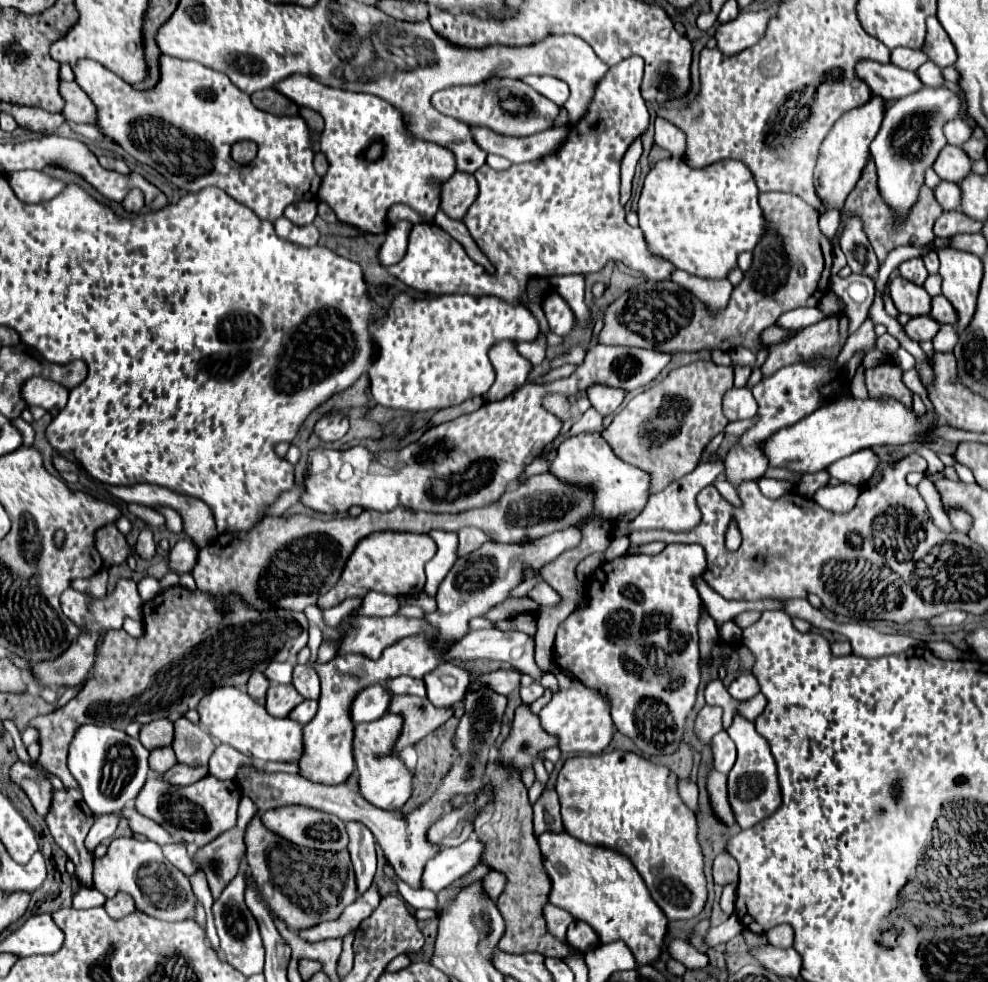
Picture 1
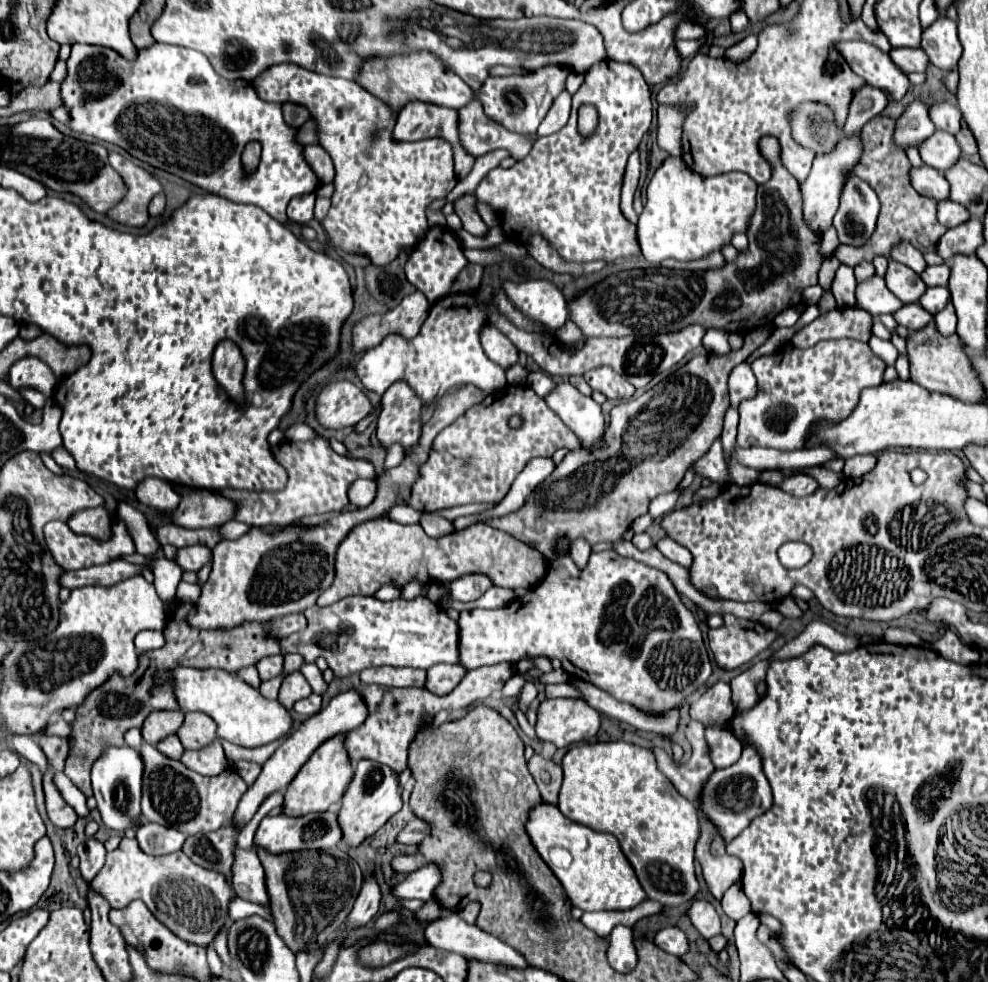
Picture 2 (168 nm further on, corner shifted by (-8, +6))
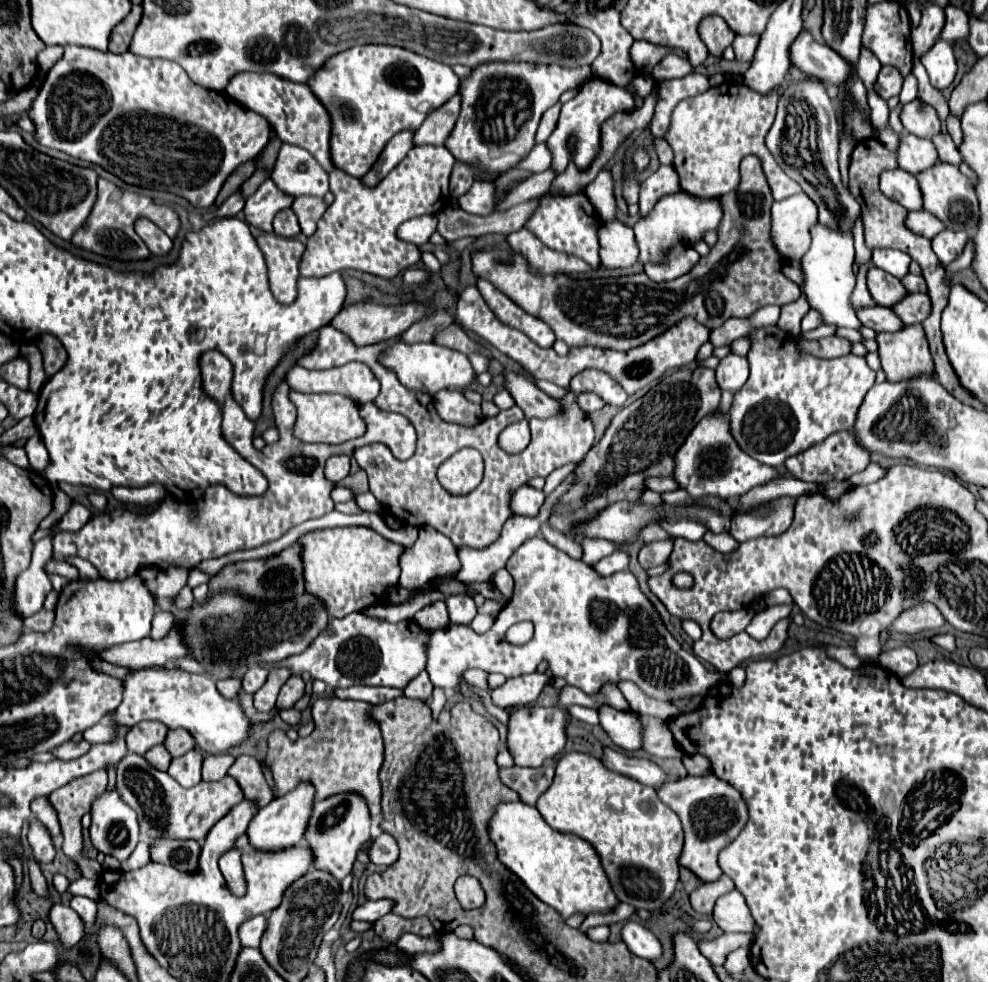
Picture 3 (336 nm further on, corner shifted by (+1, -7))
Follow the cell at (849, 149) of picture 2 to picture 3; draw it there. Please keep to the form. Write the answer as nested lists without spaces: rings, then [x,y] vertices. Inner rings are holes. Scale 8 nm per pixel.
[[[804,192],[772,204],[770,238],[782,258],[800,260],[806,254],[810,248],[810,226],[816,224],[816,216],[818,210]]]

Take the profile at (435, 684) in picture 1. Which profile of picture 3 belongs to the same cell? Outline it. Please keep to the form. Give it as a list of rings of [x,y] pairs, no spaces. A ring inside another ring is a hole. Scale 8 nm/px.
[[[420,672],[414,680],[410,680],[410,684],[402,690],[406,698],[420,698],[420,700],[428,700],[432,696],[432,682],[428,678],[428,672]]]

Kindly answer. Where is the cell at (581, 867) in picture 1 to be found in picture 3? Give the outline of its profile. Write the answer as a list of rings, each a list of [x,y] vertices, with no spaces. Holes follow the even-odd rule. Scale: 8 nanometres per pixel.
[[[520,800],[498,804],[490,818],[490,840],[496,846],[500,864],[564,918],[574,912],[610,912],[618,904],[596,850],[576,834],[560,834],[550,828],[534,806],[526,806]]]

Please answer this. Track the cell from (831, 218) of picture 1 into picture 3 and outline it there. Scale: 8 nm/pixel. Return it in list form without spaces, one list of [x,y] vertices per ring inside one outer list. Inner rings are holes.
[[[802,296],[798,302],[792,302],[792,304],[788,304],[788,306],[782,308],[778,326],[784,332],[788,332],[790,336],[800,336],[800,322],[806,316],[808,310],[810,310],[810,306],[806,304],[806,298]]]

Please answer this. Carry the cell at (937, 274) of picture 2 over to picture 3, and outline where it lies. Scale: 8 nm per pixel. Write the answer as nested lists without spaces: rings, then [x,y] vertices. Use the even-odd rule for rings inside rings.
[[[908,272],[900,282],[904,284],[904,288],[908,292],[926,292],[926,282],[924,282],[922,276],[916,276],[916,274],[910,274]]]

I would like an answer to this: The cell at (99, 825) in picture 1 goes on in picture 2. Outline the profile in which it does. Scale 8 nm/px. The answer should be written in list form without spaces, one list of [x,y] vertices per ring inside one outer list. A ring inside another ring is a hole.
[[[87,839],[83,845],[79,845],[77,855],[81,859],[81,875],[85,881],[91,881],[97,871],[103,867],[105,863],[105,845],[99,839]]]

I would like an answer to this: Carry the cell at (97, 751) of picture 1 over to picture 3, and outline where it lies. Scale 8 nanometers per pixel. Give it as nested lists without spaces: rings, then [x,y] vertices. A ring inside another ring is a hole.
[[[104,792],[92,806],[92,844],[102,852],[114,856],[118,862],[128,860],[138,844],[136,812],[128,808],[118,792]]]

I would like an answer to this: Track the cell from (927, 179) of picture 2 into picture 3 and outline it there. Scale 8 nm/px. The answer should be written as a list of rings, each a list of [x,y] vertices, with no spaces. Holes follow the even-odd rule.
[[[884,170],[880,176],[880,192],[902,204],[906,210],[922,210],[922,192],[918,182],[906,170]]]

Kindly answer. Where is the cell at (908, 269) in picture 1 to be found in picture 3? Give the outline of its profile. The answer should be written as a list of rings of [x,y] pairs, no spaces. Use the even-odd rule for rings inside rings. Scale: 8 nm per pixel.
[[[876,248],[872,250],[872,262],[874,266],[886,270],[888,274],[902,278],[908,272],[910,256],[900,252],[900,250],[890,250],[890,248]]]

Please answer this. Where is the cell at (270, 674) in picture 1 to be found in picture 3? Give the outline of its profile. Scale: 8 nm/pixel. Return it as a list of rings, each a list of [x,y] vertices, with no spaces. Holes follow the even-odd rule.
[[[250,666],[248,672],[242,678],[242,690],[248,692],[248,694],[254,694],[266,682],[266,676],[268,676],[266,668],[262,668],[262,666]]]

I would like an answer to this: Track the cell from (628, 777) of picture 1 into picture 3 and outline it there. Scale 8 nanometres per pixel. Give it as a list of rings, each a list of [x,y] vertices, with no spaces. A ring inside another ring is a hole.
[[[568,752],[558,758],[556,776],[550,788],[538,798],[536,808],[554,830],[576,834],[592,844],[592,848],[600,856],[602,868],[618,900],[628,902],[636,908],[658,910],[674,894],[680,872],[678,858],[684,844],[684,830],[678,816],[666,804],[660,802],[654,788],[642,786],[632,778],[608,770],[594,756],[582,752]]]

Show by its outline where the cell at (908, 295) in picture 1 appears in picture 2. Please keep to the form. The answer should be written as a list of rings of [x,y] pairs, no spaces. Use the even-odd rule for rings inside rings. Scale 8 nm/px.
[[[889,261],[885,281],[889,291],[903,303],[917,303],[923,297],[923,291],[927,289],[923,279],[915,271],[897,261]]]

